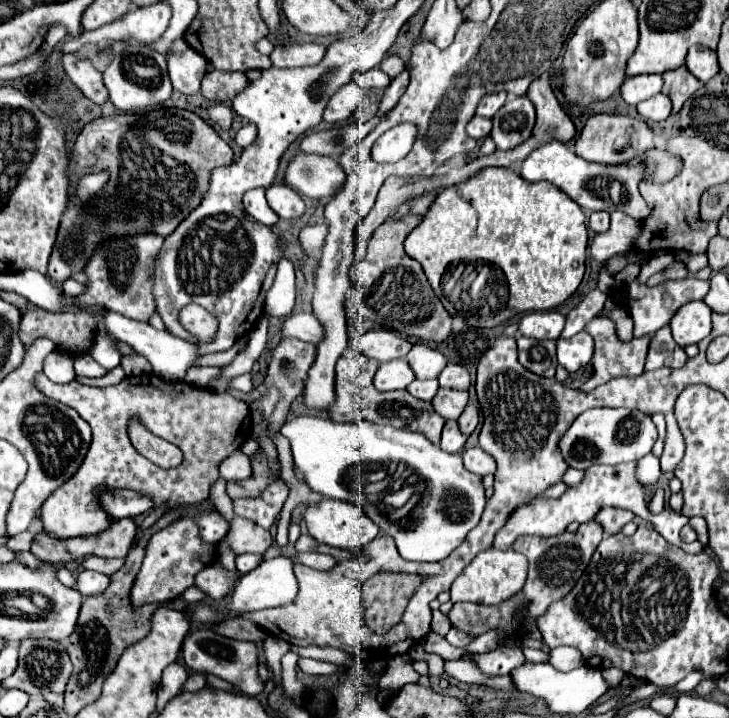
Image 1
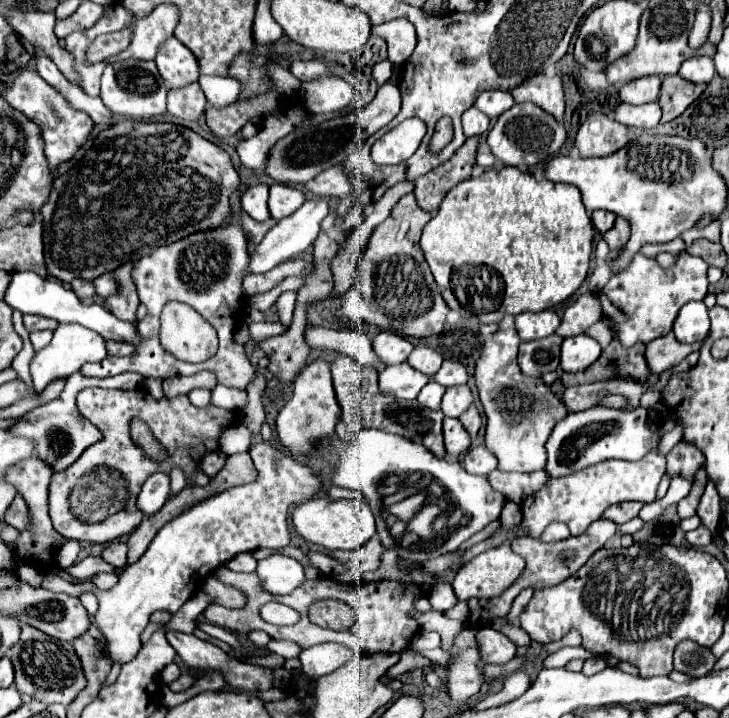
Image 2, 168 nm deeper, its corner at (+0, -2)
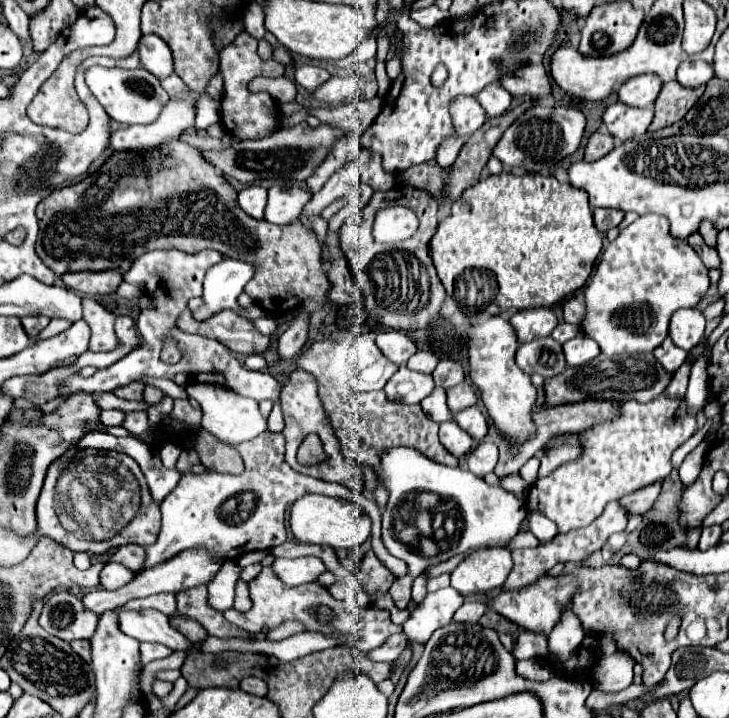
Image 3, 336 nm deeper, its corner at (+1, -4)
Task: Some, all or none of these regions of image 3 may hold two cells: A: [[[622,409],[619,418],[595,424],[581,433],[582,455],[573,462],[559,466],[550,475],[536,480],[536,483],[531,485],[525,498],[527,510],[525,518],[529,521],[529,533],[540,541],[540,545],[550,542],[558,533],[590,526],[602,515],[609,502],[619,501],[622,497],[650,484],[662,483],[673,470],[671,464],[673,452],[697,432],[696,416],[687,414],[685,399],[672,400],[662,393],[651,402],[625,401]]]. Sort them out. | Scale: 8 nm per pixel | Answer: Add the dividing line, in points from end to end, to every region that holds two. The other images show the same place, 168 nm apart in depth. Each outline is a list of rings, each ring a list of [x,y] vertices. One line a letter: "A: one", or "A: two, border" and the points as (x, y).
A: two, border (527, 511), (537, 510), (541, 512), (554, 523), (559, 532)

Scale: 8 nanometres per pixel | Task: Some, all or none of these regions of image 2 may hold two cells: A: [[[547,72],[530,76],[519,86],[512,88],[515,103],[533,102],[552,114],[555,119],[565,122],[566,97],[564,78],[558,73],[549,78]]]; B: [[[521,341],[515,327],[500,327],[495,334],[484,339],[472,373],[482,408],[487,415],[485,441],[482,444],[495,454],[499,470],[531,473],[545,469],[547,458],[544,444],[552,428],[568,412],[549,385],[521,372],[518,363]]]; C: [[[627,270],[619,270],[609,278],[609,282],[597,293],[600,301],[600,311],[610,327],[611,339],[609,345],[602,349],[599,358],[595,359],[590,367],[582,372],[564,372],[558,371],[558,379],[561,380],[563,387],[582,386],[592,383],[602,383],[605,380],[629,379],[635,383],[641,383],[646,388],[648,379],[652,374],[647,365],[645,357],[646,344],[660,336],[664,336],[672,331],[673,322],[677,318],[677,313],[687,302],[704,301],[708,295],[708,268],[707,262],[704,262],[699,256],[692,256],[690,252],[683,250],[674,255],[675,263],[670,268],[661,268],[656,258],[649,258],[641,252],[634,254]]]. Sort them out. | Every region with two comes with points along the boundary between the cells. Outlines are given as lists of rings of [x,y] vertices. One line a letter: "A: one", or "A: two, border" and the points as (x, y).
A: one
B: one
C: two, border (611, 338), (624, 347), (630, 347), (637, 342), (642, 342), (645, 345)

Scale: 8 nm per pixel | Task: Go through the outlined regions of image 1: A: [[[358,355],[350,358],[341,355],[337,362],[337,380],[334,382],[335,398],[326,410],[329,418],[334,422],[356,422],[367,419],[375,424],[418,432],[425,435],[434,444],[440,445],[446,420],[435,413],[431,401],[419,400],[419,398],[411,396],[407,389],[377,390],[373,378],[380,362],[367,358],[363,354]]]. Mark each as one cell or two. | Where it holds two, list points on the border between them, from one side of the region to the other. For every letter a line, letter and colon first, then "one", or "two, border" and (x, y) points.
A: one

